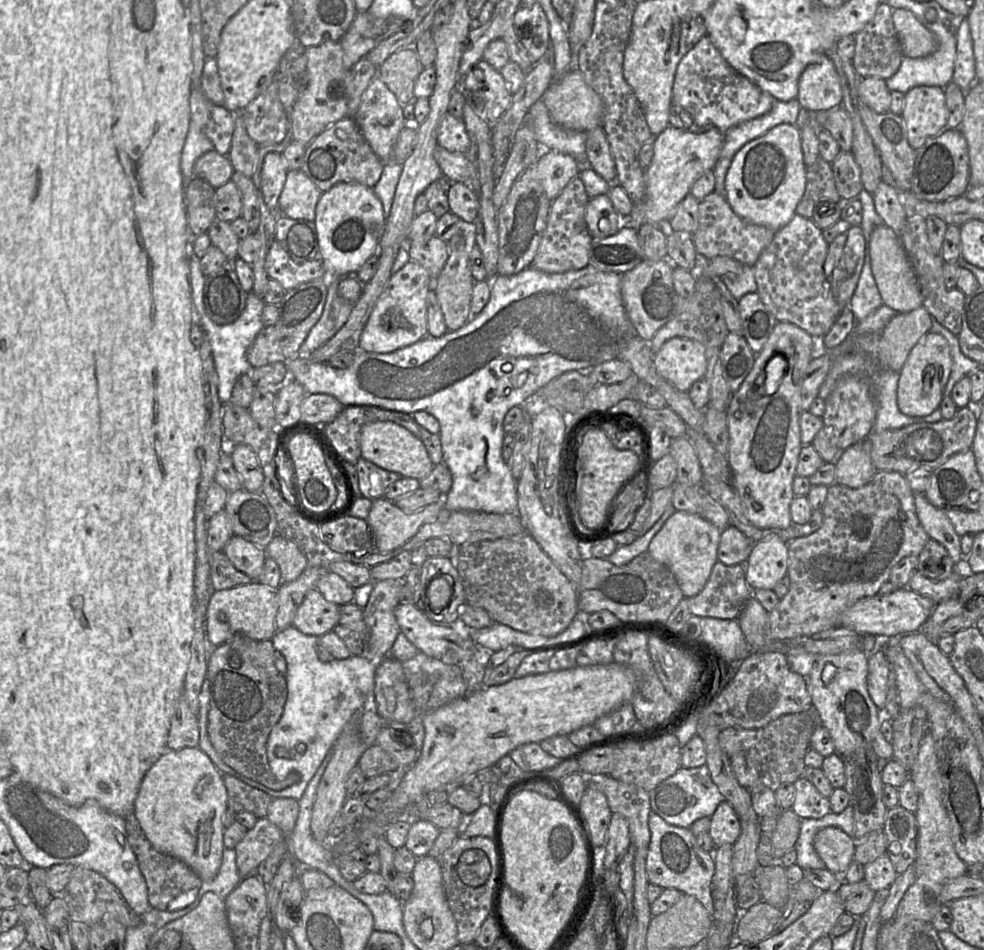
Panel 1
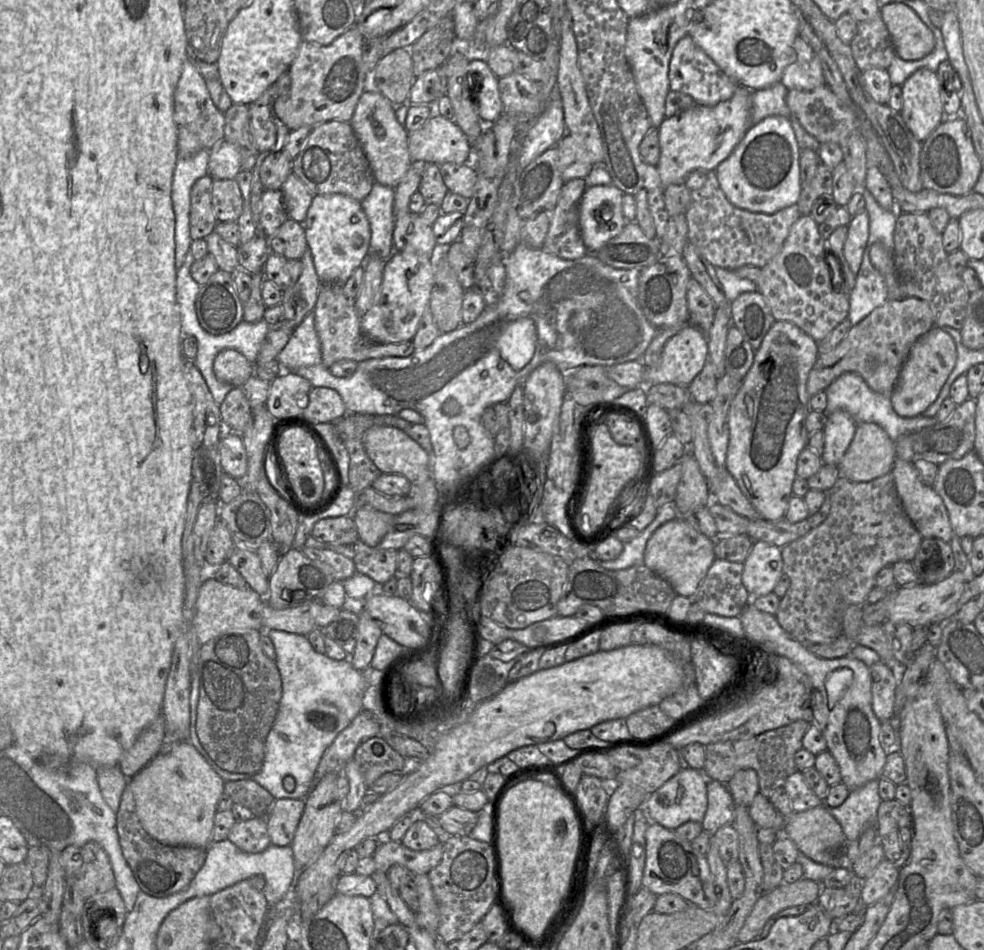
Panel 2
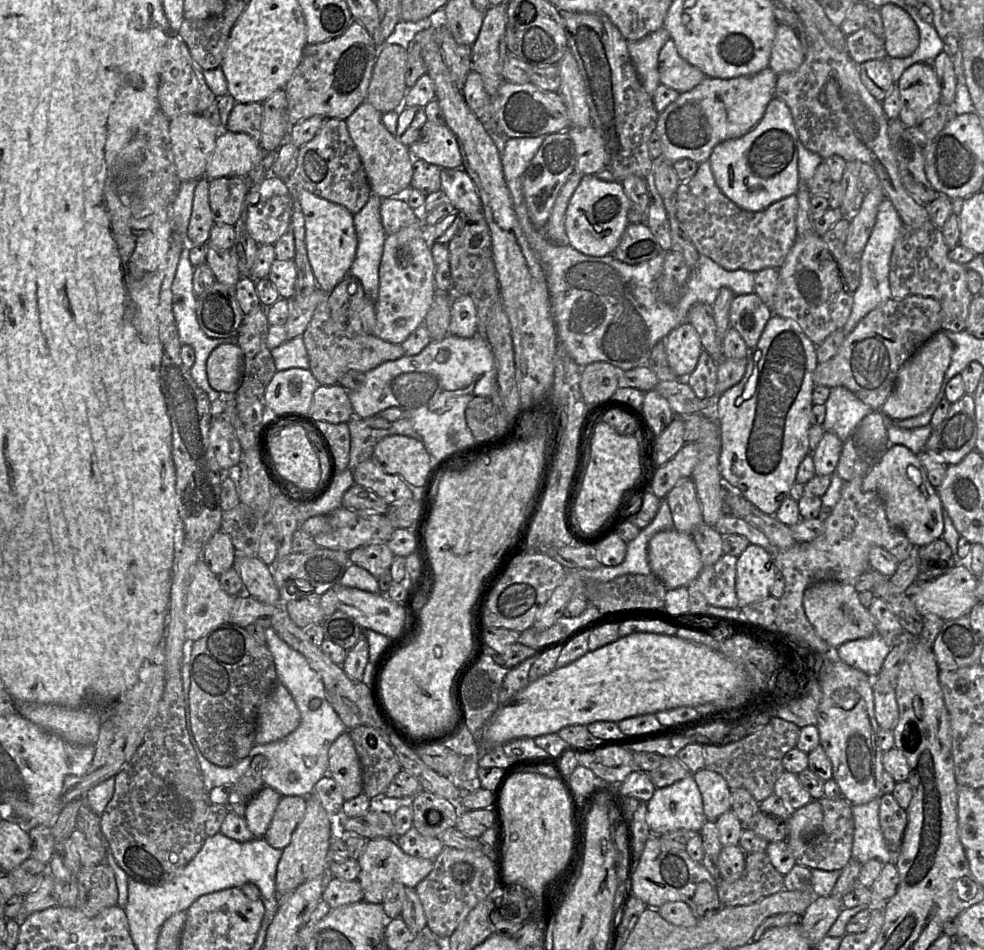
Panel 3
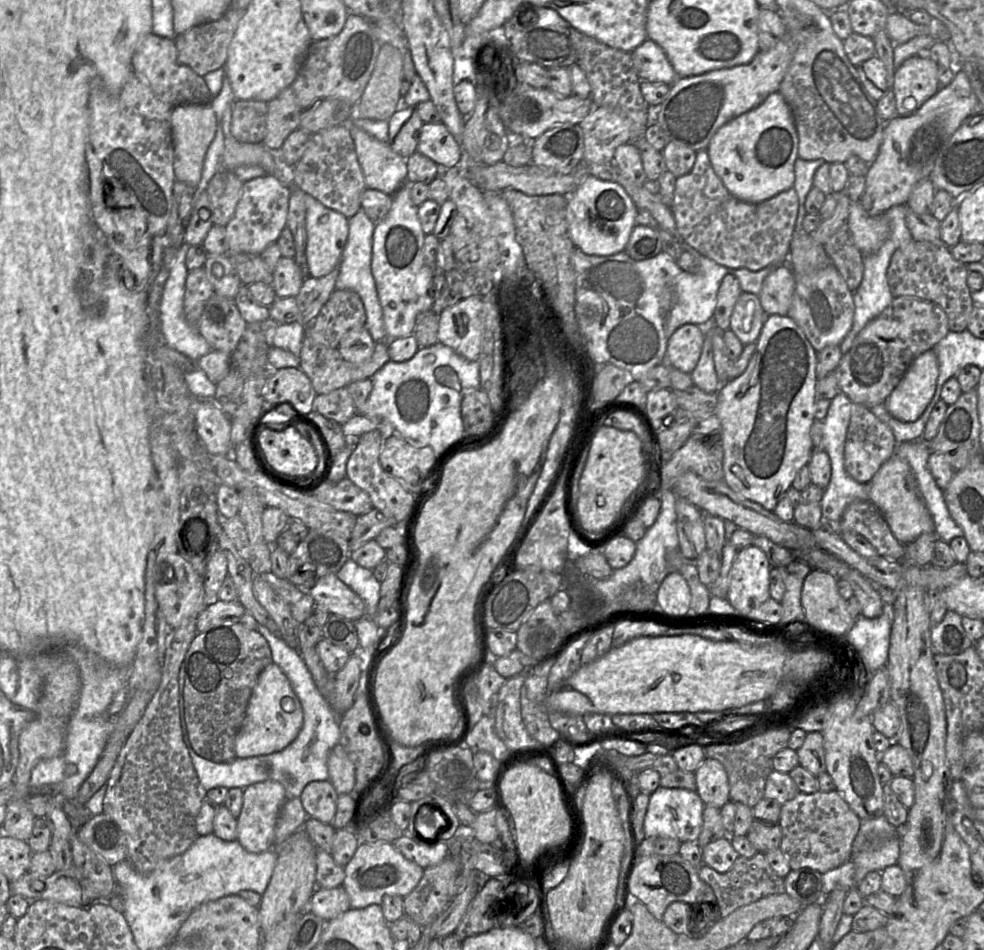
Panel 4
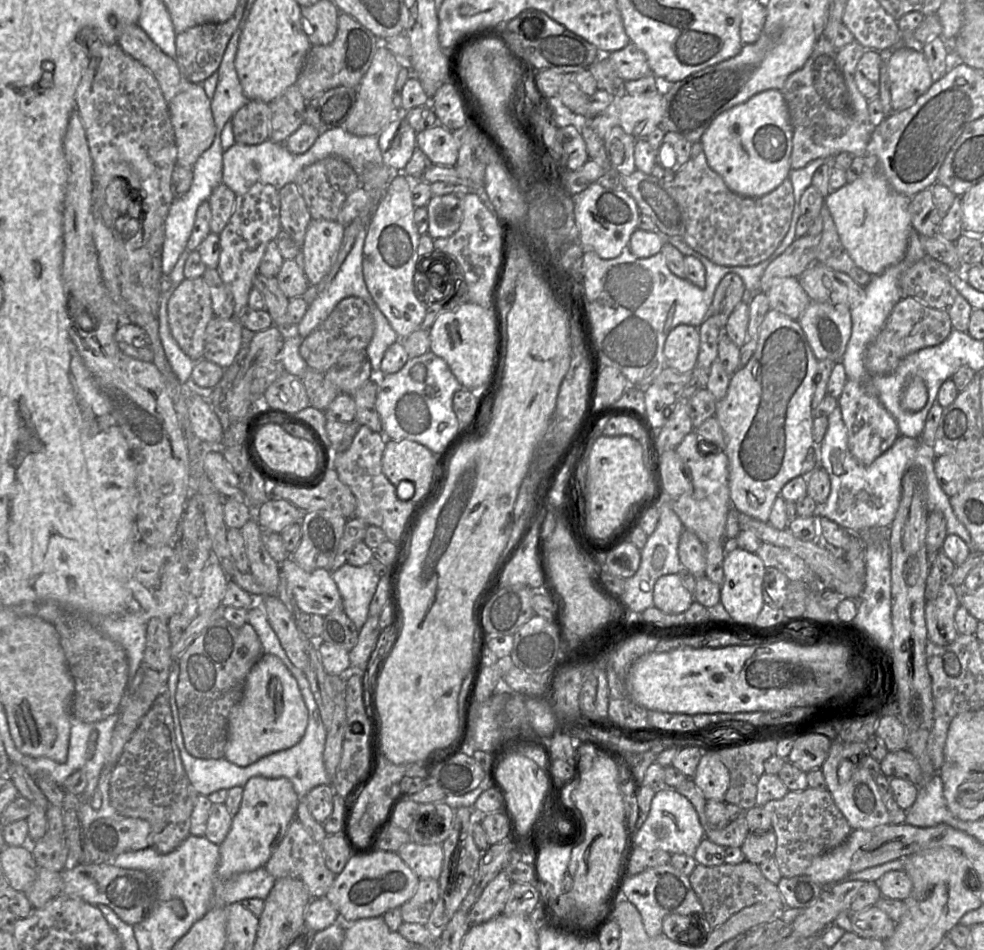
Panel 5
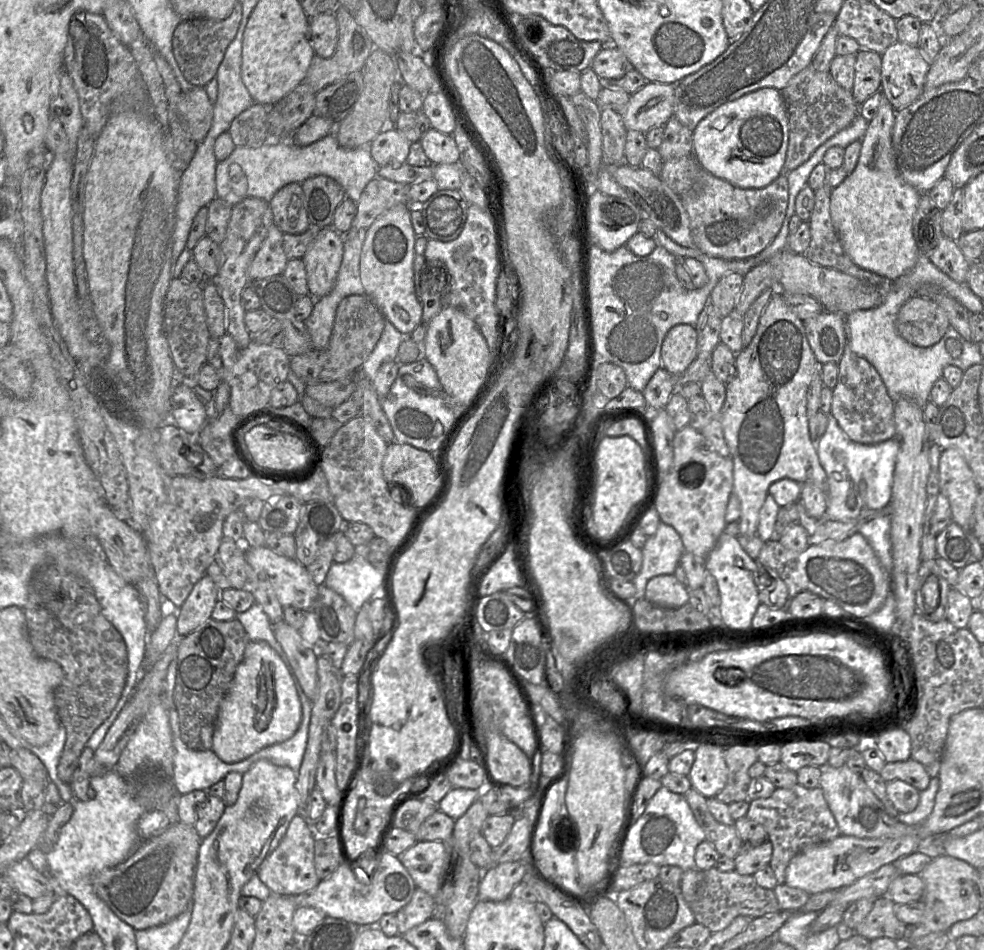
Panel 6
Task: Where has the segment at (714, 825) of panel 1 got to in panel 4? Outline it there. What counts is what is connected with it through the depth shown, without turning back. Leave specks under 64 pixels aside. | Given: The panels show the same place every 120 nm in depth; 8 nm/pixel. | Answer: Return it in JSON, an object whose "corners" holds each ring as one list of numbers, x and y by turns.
{"corners":[[705,757,694,774,697,793,705,805,721,808,730,801,727,773,719,761]]}

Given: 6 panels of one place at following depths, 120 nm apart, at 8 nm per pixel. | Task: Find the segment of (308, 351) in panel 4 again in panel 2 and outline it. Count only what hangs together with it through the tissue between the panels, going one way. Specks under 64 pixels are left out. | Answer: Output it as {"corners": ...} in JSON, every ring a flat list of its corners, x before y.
{"corners":[[321,284,312,313,321,344,321,363,325,367,330,368,335,362,343,359,361,362,371,358,407,357,415,352,411,341,380,343,370,340,362,331,361,316,354,300,344,294,342,284]]}

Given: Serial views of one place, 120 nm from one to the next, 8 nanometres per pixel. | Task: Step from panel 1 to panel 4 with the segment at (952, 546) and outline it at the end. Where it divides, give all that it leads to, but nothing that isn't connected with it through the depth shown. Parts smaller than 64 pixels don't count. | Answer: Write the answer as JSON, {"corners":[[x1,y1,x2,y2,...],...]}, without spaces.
{"corners":[[895,454,869,482,869,498,879,508,893,535,902,544,912,543,924,533,935,533,933,518,919,491,915,474,909,464]]}

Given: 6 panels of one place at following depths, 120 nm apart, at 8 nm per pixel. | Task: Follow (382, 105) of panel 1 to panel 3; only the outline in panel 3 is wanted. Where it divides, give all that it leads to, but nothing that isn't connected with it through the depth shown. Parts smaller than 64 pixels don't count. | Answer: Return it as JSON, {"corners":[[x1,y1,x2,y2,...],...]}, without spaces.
{"corners":[[364,101,345,120,373,194,381,198,403,196,410,188,413,160,409,147,399,142,382,123,382,114]]}

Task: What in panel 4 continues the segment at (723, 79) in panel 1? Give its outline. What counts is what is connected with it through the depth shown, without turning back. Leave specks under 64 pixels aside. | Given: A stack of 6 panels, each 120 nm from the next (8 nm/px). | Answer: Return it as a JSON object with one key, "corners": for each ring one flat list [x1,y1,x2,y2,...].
{"corners":[[646,39,631,52,633,67,641,81,673,84,678,78,663,49]]}

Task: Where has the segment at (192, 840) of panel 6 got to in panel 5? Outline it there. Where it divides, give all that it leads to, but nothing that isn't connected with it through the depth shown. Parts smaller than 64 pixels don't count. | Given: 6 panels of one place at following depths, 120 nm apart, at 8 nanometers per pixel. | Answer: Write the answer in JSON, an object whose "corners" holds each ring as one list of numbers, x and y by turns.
{"corners":[[109,862,69,864,60,872,61,894,79,897,90,904,108,906,123,922,133,926,150,912,157,896,155,877,143,870,125,869]]}

